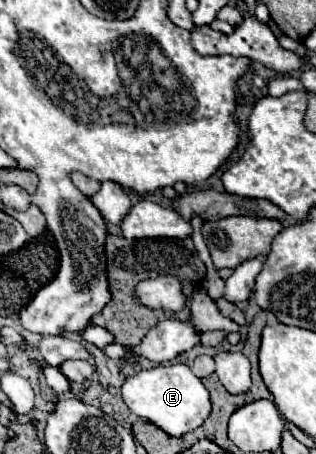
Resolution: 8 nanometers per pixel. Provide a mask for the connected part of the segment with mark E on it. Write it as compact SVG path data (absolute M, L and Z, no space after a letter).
M160 364L152 370L142 370L124 382L122 396L136 416L156 424L160 430L168 432L168 436L176 438L196 430L210 416L208 390L186 364Z

